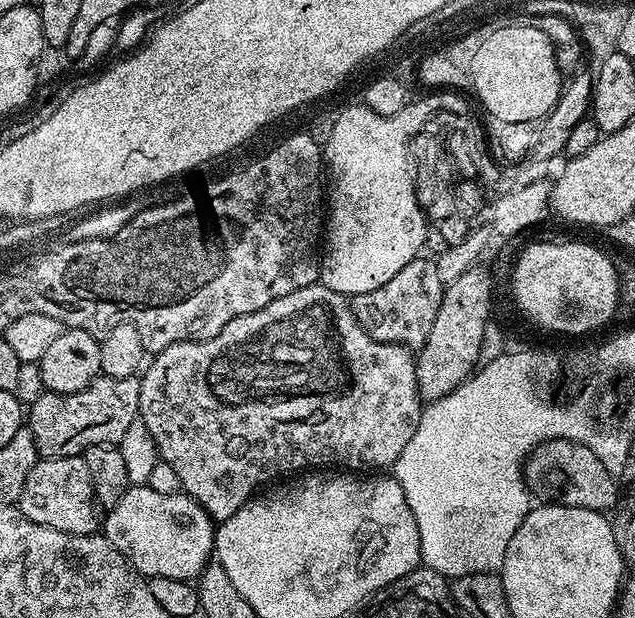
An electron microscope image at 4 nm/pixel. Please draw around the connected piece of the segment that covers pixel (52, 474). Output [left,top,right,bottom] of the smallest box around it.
[18,456,98,535]

